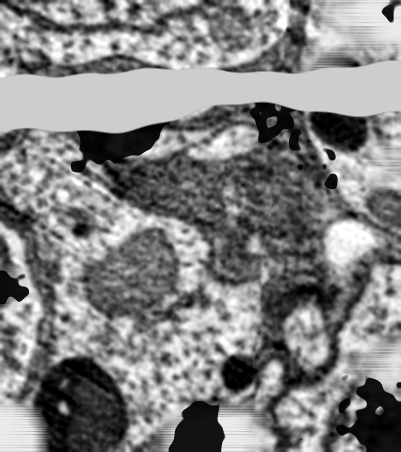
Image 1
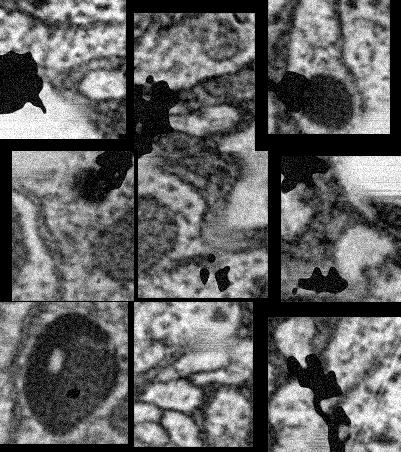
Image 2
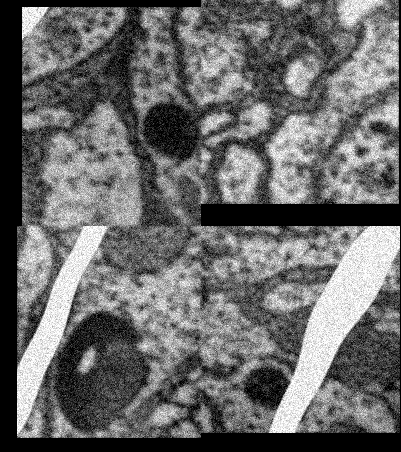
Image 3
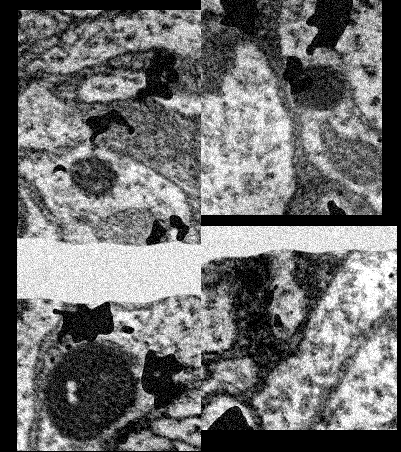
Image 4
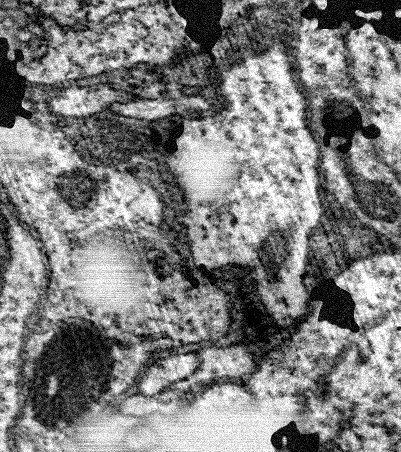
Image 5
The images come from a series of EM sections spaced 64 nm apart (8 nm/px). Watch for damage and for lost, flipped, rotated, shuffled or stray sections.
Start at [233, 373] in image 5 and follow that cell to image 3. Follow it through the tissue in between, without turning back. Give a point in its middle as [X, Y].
[255, 121]

